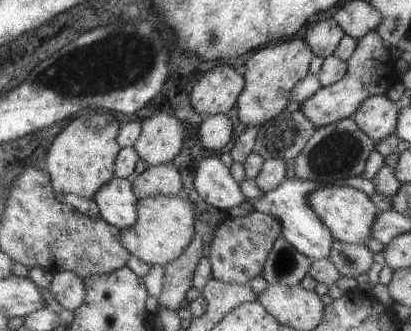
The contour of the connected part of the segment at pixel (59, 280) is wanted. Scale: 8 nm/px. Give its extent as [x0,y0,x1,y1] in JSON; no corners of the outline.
[49,271,85,310]

